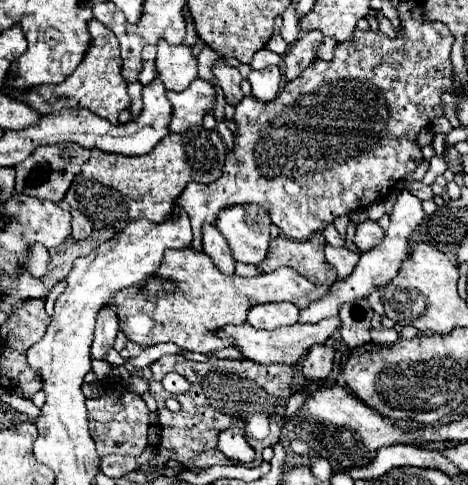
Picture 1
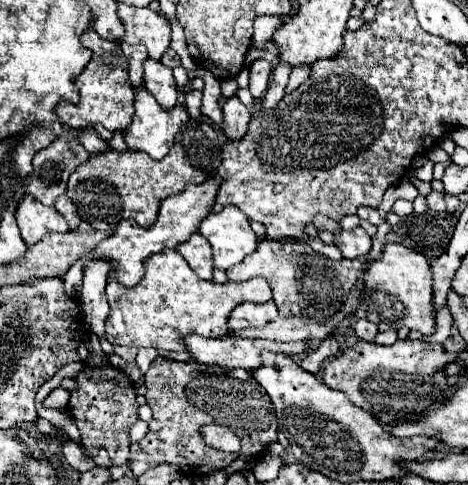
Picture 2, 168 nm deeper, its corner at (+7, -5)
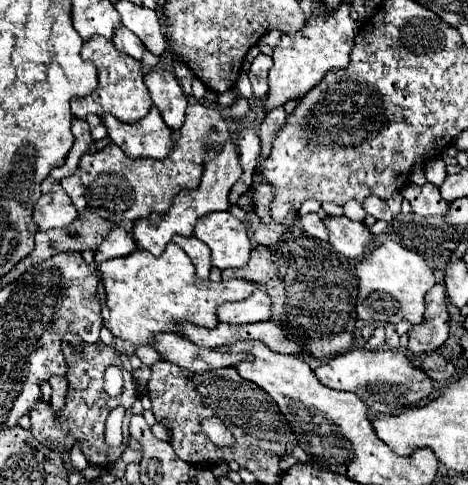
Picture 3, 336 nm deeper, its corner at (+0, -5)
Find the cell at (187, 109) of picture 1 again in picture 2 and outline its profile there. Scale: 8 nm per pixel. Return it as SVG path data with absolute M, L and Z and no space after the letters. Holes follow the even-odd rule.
M141 89L135 93L135 115L125 131L125 141L131 151L145 151L153 159L163 159L173 145L177 129L185 123L189 123L189 113L185 105L177 103L173 109L161 109L161 105L157 105L157 99L147 89Z

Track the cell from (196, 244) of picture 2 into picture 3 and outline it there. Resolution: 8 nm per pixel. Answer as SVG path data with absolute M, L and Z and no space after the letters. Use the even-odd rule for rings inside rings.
M176 235L176 237L172 237L172 241L176 243L176 245L180 245L182 249L184 249L184 253L192 259L192 263L194 263L194 267L196 267L196 275L200 277L200 279L208 279L208 275L210 275L210 249L208 249L208 245L204 245L200 239L196 239L196 237L180 237L180 235Z

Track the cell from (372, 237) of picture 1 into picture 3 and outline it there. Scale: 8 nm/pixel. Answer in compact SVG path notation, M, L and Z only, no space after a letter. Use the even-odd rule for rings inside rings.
M324 217L330 245L344 257L362 257L366 253L372 233L360 223L348 217Z

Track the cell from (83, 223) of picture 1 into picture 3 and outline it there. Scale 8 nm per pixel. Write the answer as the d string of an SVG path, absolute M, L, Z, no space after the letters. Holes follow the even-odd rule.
M74 173L72 177L64 177L64 181L60 183L64 187L64 191L70 195L72 203L76 205L78 211L82 211L86 207L86 199L84 199L84 187L82 187L82 181L80 177Z

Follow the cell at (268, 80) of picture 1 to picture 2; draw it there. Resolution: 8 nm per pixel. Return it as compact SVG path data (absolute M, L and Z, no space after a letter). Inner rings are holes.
M265 59L253 61L253 65L249 69L249 91L255 99L261 99L265 95L269 77L271 77L271 63Z

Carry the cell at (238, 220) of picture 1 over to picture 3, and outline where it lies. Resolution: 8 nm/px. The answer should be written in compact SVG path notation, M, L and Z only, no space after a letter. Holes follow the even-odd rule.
M214 211L200 217L194 237L204 241L212 251L212 265L218 269L242 267L248 263L252 243L246 225L230 211Z

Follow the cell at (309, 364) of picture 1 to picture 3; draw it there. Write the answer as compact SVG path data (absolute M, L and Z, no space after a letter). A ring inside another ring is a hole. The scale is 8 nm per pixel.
M296 223L280 237L280 241L272 247L254 245L250 253L250 261L240 269L224 269L222 279L244 279L256 281L266 287L266 293L272 299L272 319L276 325L284 325L288 329L288 337L292 337L302 351L312 357L334 357L346 353L354 341L354 325L356 325L356 295L358 295L358 277L354 269L354 261L336 253L330 243L316 241L304 233L302 225Z

